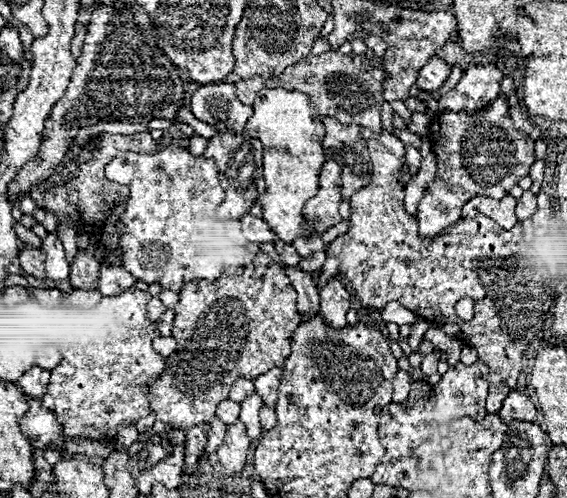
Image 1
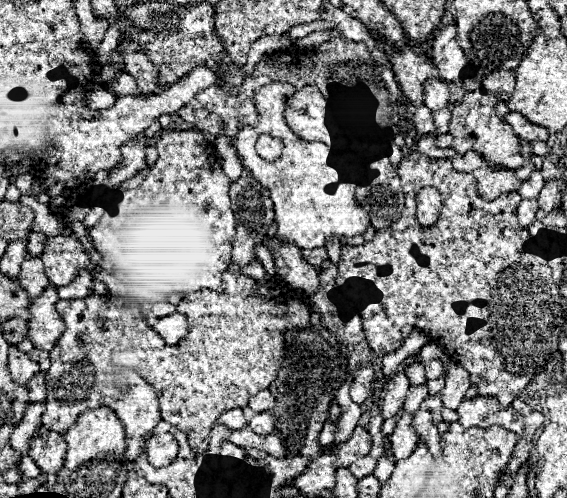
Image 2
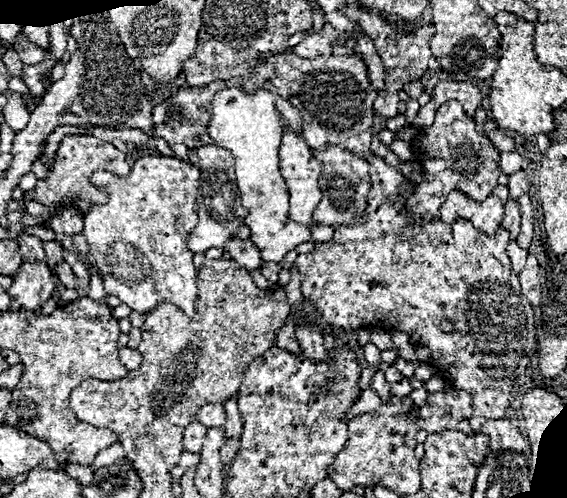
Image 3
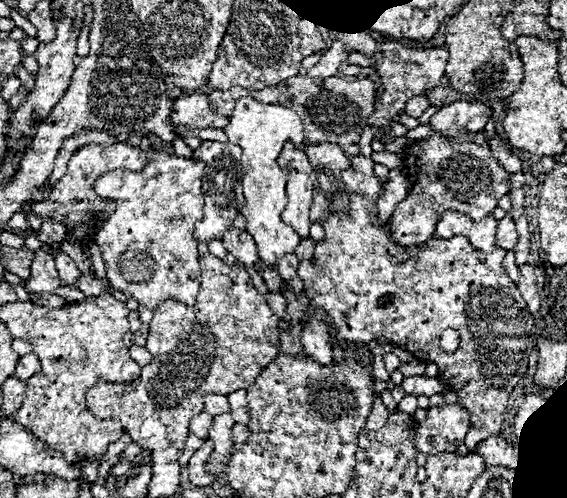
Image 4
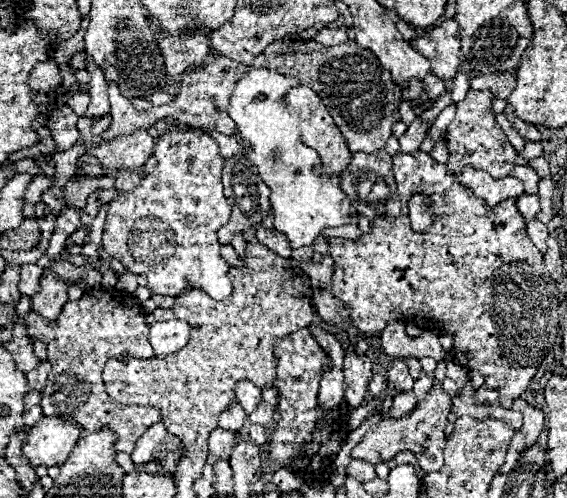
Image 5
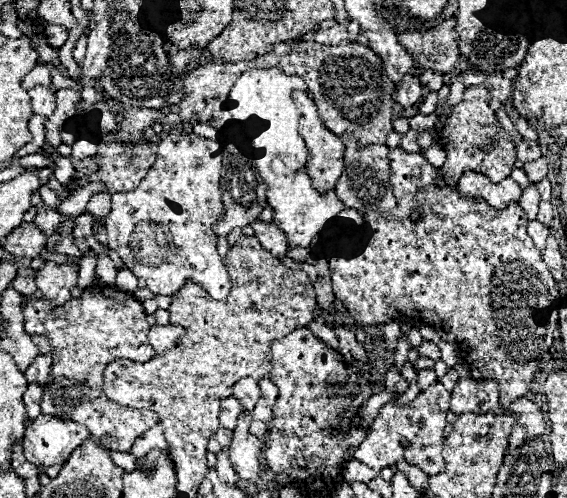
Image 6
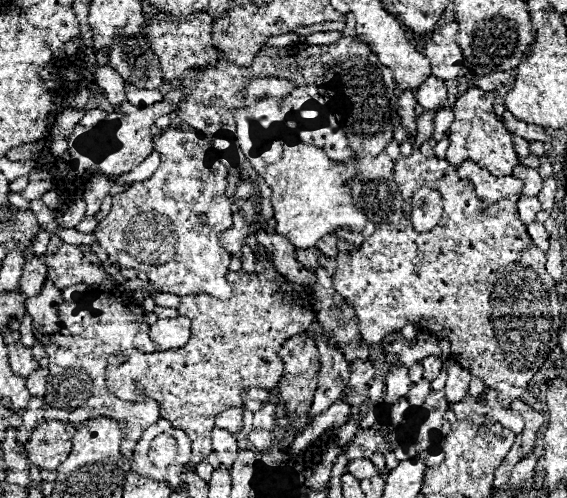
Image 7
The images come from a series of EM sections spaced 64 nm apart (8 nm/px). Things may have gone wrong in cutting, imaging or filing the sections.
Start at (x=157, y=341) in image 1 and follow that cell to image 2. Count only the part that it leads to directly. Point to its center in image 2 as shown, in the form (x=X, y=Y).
(x=172, y=327)

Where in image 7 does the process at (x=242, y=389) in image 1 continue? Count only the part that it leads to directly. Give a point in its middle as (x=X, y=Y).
(x=255, y=398)

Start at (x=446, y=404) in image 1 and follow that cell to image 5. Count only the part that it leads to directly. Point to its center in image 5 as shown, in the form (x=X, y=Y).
(x=483, y=403)

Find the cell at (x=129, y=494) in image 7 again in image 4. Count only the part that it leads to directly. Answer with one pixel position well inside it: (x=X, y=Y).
(x=127, y=478)

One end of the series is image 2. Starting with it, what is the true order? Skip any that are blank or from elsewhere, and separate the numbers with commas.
2, 7, 5, 6, 3, 4, 1

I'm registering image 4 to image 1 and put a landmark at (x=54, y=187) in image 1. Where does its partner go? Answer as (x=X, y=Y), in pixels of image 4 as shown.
(x=42, y=206)

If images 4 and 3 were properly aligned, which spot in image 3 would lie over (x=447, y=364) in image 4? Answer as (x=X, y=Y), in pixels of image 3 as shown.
(x=445, y=348)

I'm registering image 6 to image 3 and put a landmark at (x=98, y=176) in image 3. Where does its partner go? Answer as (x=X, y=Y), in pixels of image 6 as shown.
(x=126, y=163)

